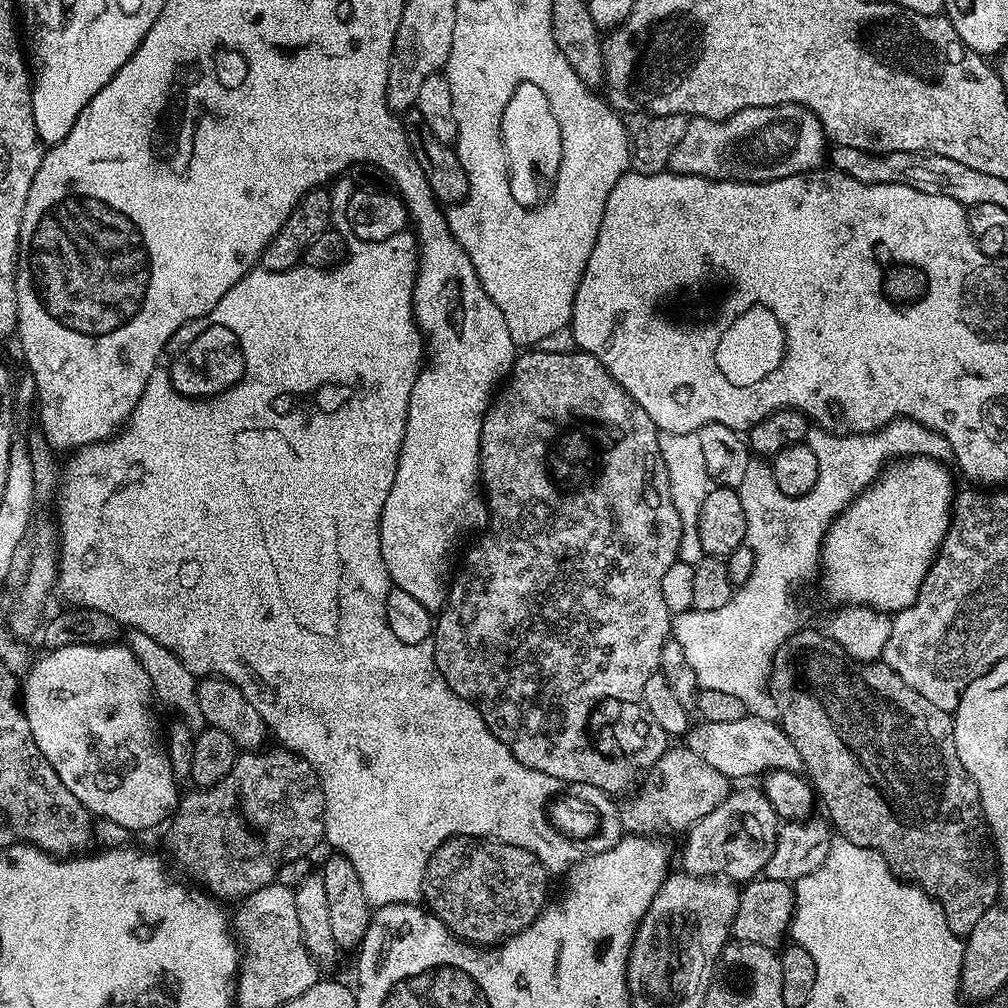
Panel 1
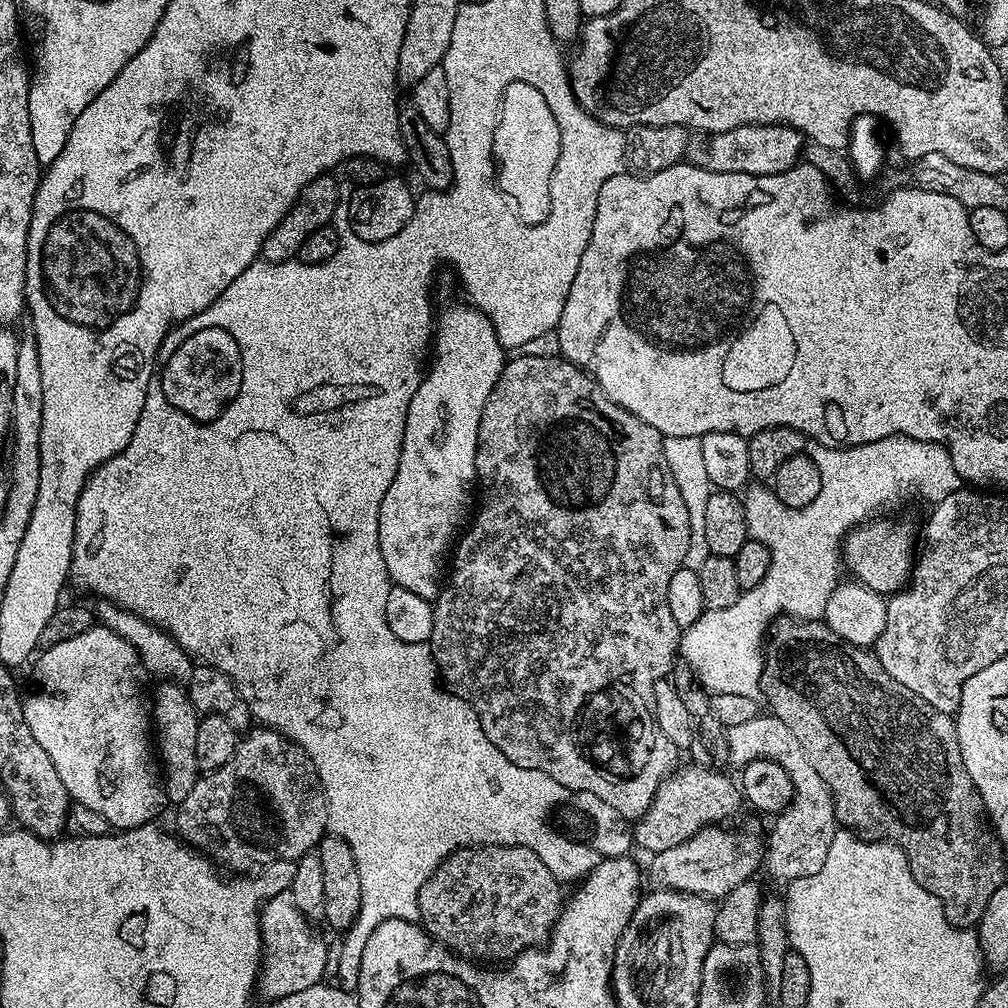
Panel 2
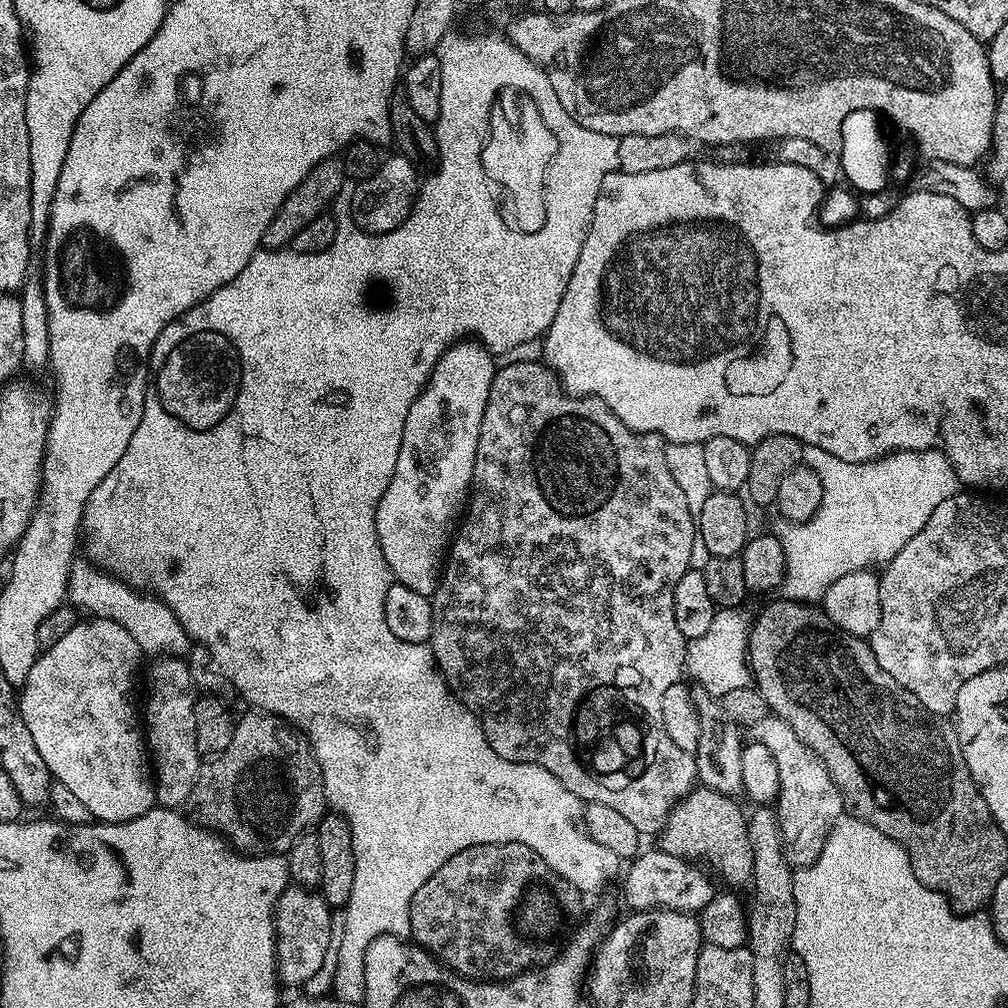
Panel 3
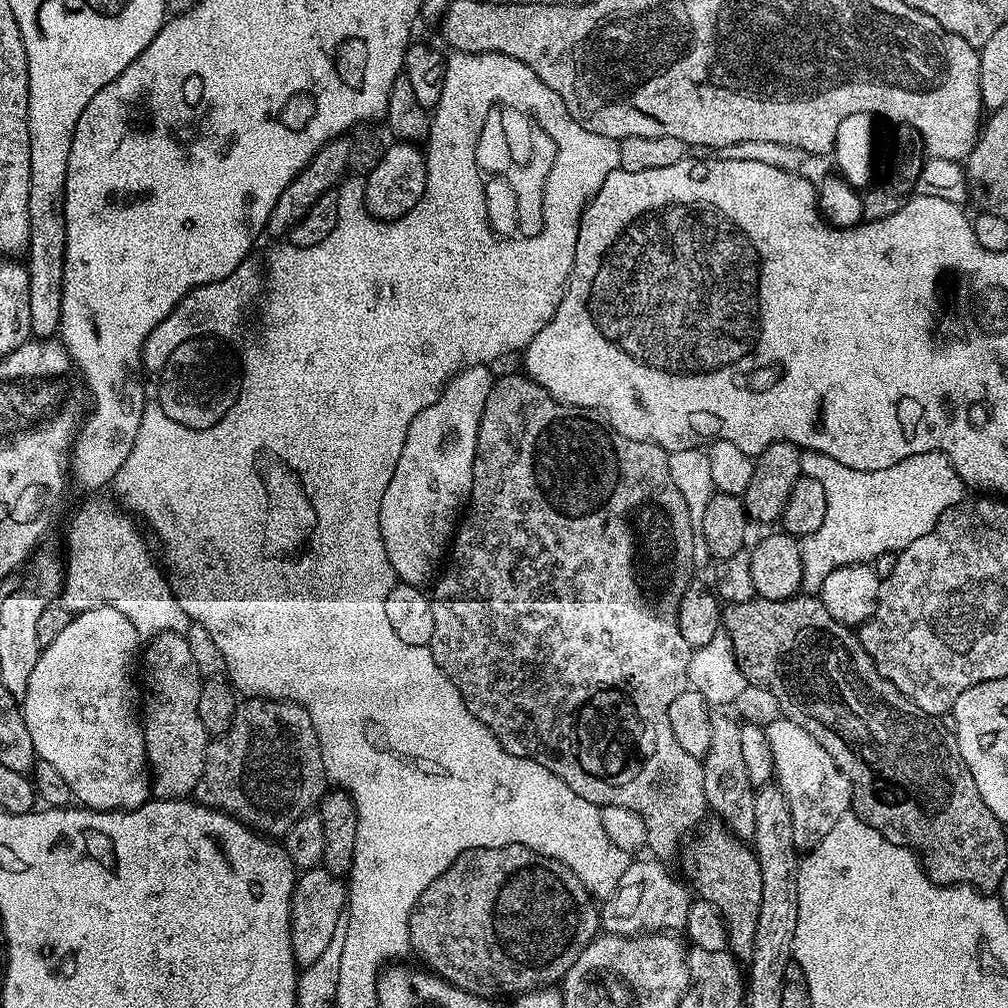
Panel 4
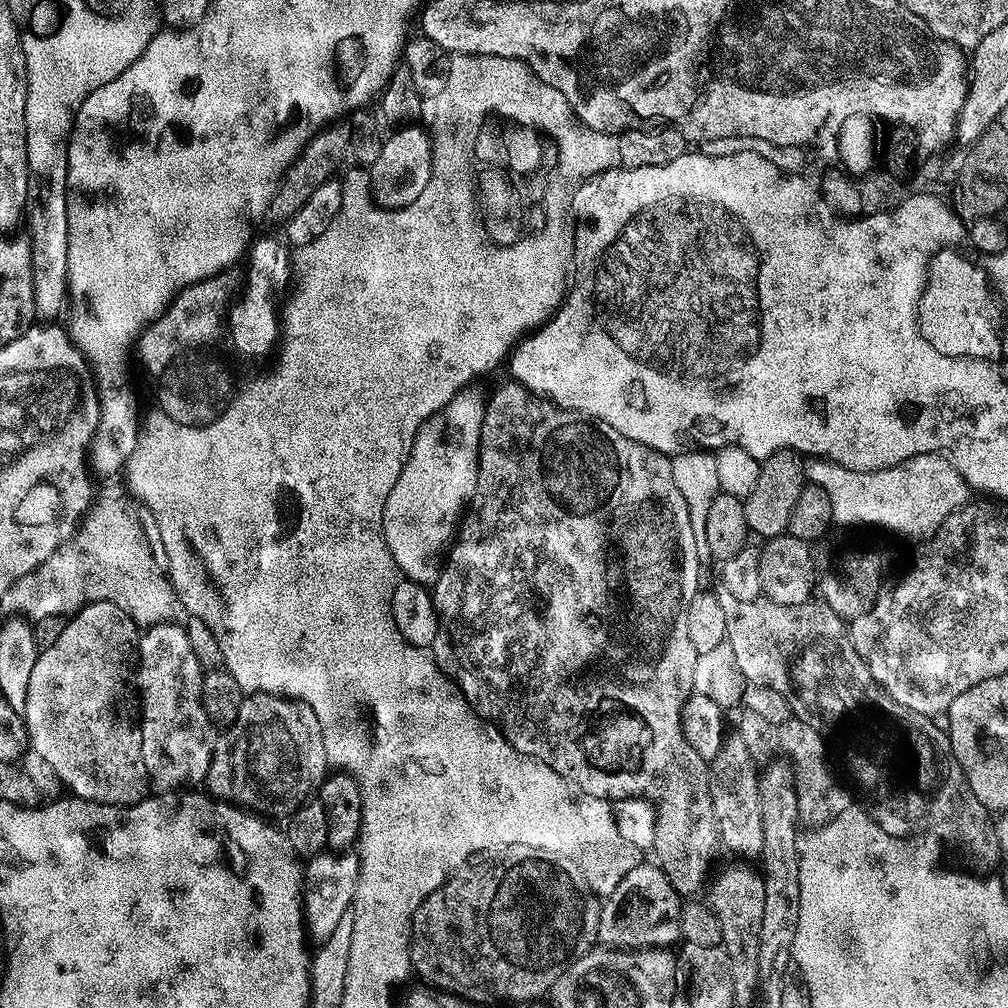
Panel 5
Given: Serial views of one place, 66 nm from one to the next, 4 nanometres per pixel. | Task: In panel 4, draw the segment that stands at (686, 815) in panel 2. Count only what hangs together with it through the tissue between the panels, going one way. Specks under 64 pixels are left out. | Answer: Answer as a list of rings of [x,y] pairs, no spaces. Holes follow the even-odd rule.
[[[728,830],[708,832],[690,840],[683,845],[682,856],[684,852],[684,868],[695,895],[719,910],[728,928],[728,948],[732,955],[751,957],[756,948],[758,910],[762,910],[762,870],[755,851]]]

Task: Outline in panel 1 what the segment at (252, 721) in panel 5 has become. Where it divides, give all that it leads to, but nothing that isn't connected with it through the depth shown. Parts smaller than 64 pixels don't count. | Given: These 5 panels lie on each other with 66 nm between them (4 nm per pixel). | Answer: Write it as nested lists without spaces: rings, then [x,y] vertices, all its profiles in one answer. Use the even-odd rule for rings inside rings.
[[[283,746],[265,747],[263,750],[244,750],[237,755],[236,765],[218,782],[209,788],[196,788],[189,796],[181,795],[174,809],[174,815],[167,821],[168,828],[168,852],[181,864],[188,868],[188,872],[197,880],[199,887],[207,891],[208,895],[215,896],[221,902],[228,900],[243,901],[244,897],[254,894],[260,888],[273,883],[281,875],[286,862],[305,859],[324,840],[324,791],[320,789],[320,779],[316,769],[310,766],[310,762],[303,760],[297,752],[291,752]]]

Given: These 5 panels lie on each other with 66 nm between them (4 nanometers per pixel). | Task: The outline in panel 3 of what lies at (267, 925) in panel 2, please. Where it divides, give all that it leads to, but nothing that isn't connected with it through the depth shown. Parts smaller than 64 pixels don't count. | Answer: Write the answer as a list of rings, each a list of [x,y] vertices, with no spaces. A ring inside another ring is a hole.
[[[299,886],[285,887],[276,903],[276,975],[281,985],[303,986],[322,966],[326,946],[330,946],[330,922],[333,909],[329,908],[319,891]]]

